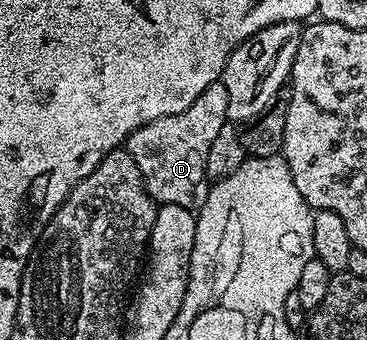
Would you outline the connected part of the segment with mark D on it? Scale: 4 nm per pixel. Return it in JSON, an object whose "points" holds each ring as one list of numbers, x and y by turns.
{"points":[[220,81,209,85,209,89,205,89,205,93,201,93,201,97,181,114,149,121,127,136,125,149,133,161,137,161,147,194,156,204,168,203,192,209,202,207,209,190,205,157,209,157,209,145,213,145,217,133,228,126,228,109,229,93,225,93,225,85]]}

